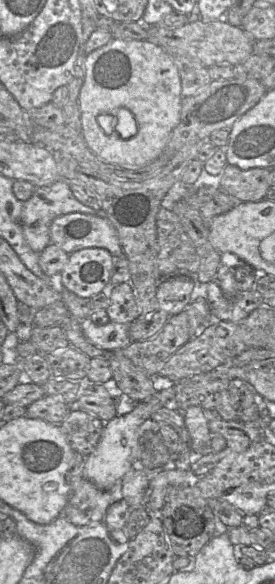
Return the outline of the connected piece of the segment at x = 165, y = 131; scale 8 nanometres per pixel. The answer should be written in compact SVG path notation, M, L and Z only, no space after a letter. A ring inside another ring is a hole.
M112 39L109 43L105 46L90 52L85 59L85 75L82 87L79 92L79 109L81 115L81 123L82 129L81 133L82 136L89 147L89 149L100 159L107 161L112 164L120 164L123 166L146 166L156 159L158 159L161 154L164 152L167 142L170 138L170 135L173 129L179 124L180 122L180 113L181 113L181 103L182 103L182 93L181 93L181 79L179 75L179 71L177 66L175 65L171 56L160 46L155 45L147 40L121 40L121 39ZM119 108L127 109L134 118L136 133L130 134L129 137L121 140L119 138L114 137L111 133L106 134L103 129L100 127L97 117L99 115L115 115L116 110Z

